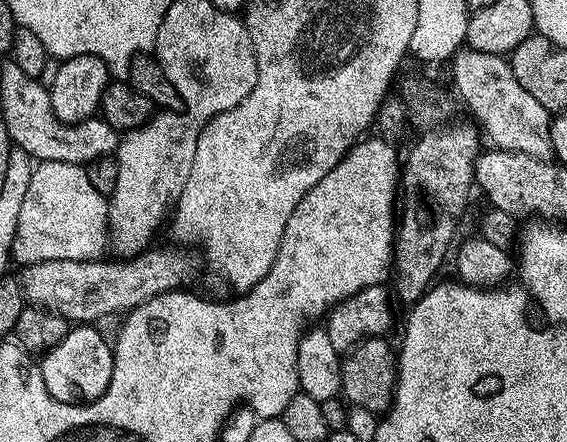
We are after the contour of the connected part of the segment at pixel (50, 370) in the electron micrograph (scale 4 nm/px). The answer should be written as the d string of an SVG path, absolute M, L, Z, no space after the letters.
M76 324L53 350L43 355L39 363L46 392L59 402L83 404L102 397L112 379L113 347L92 324Z

